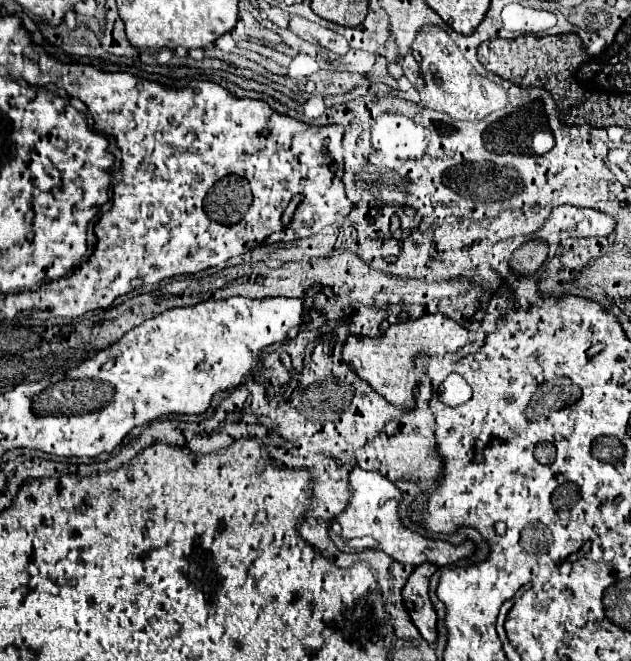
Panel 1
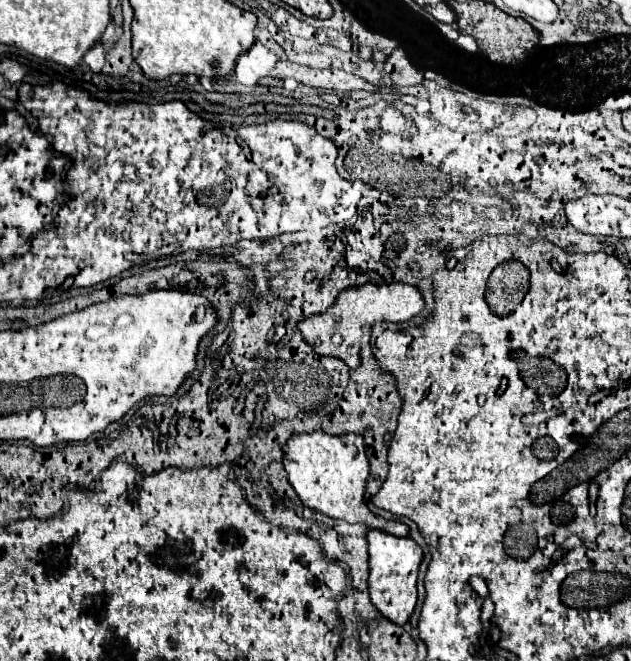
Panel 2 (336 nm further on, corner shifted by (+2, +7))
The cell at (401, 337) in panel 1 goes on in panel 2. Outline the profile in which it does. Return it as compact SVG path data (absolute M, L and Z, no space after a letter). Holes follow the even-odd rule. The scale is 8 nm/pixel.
M366 283L366 285L358 285L358 287L348 287L344 291L338 293L334 305L330 305L324 313L312 315L304 321L298 323L302 337L306 339L308 345L312 345L312 349L318 355L330 355L330 357L338 357L342 359L350 369L360 365L360 329L364 325L364 321L378 321L380 313L406 313L406 321L412 319L416 313L420 313L424 307L424 299L420 295L420 291L412 285L404 285L404 283L382 283L382 285L374 285L374 283ZM340 333L342 335L342 343L334 345L332 343L332 335Z

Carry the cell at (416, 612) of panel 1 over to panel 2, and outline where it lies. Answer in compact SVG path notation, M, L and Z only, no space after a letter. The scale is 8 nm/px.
M368 529L366 541L368 541L368 553L370 553L370 559L368 559L370 601L386 619L390 619L396 625L404 625L416 605L416 577L422 561L422 549L410 537L394 537L376 529Z

